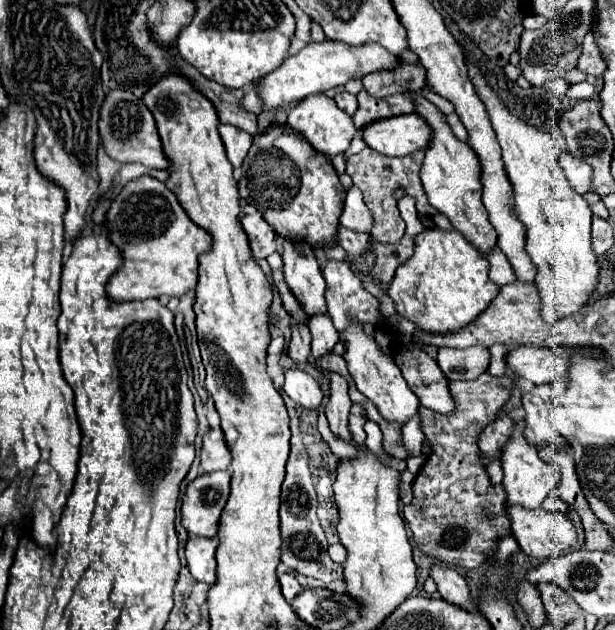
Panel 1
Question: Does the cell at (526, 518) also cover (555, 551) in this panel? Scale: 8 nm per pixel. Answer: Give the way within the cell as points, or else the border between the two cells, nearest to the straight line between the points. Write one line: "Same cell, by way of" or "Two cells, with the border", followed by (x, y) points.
Same cell, by way of (542, 534)

